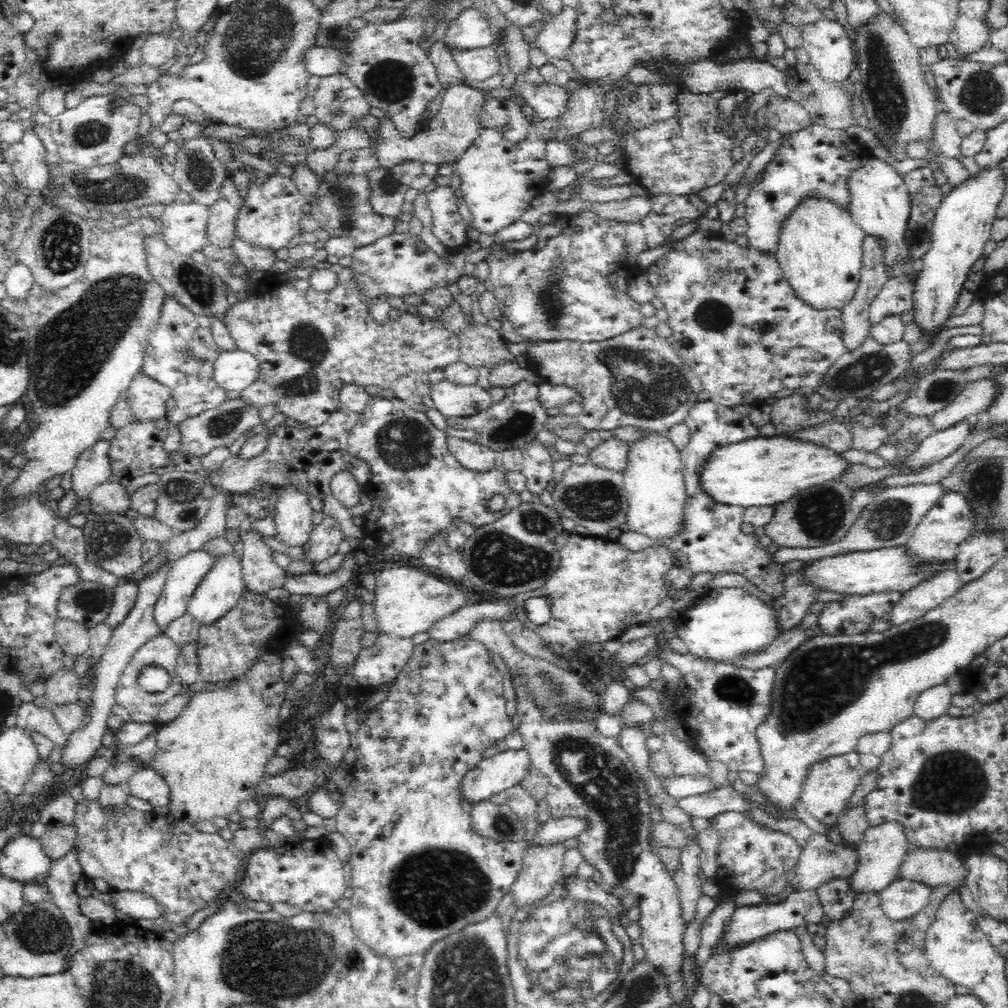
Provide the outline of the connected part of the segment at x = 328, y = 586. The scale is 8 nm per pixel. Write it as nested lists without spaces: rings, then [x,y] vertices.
[[[348,553],[339,569],[325,573],[325,575],[315,572],[293,576],[285,573],[283,588],[288,590],[290,594],[322,597],[333,590],[344,588],[346,584],[352,583],[353,581],[350,579],[354,567],[354,556]]]

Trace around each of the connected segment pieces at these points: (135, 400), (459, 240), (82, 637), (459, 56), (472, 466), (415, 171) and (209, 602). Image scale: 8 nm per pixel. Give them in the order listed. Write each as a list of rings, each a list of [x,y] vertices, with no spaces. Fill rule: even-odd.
[[[138,373],[126,392],[134,420],[158,420],[167,416],[166,400],[171,397],[171,390],[152,377]]]
[[[450,185],[438,186],[427,197],[434,235],[445,248],[460,247],[466,250],[470,242],[466,227],[470,224],[458,213],[457,198]]]
[[[59,618],[55,622],[55,637],[66,655],[77,657],[89,649],[89,628],[78,622]]]
[[[487,46],[472,50],[450,48],[449,50],[458,68],[464,73],[467,84],[488,80],[500,72],[500,58],[494,47]]]
[[[448,437],[448,450],[454,458],[468,470],[474,473],[488,472],[494,469],[494,462],[499,457],[493,448],[478,444],[476,441]]]
[[[404,160],[392,168],[374,168],[367,172],[370,189],[370,207],[374,213],[396,219],[412,181],[423,173],[422,162]]]
[[[232,554],[217,556],[210,572],[200,581],[195,588],[194,594],[189,598],[186,613],[188,613],[202,627],[210,626],[222,618],[226,612],[236,606],[242,592],[245,590],[245,582],[242,576],[242,563]]]

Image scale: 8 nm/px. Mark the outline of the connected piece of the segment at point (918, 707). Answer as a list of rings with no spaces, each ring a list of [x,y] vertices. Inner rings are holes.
[[[946,683],[928,688],[918,696],[913,715],[924,721],[932,721],[938,719],[938,716],[947,715],[953,696]]]

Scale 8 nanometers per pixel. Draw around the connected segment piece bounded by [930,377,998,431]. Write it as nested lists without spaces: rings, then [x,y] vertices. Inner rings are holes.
[[[990,377],[968,382],[962,392],[946,404],[940,412],[931,415],[930,421],[936,431],[946,430],[957,422],[973,419],[975,415],[986,411],[998,394],[998,385]]]

